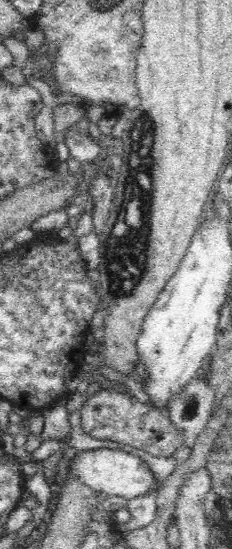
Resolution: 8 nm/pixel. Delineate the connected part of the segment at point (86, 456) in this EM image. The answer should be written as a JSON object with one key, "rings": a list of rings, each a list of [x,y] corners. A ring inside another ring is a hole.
{"rings":[[[106,447],[78,450],[71,459],[69,473],[76,477],[80,483],[86,484],[90,489],[100,492],[104,491],[109,496],[119,495],[128,500],[144,495],[144,493],[152,490],[158,491],[162,487],[162,483],[157,481],[148,464],[141,457],[123,450]]]}

